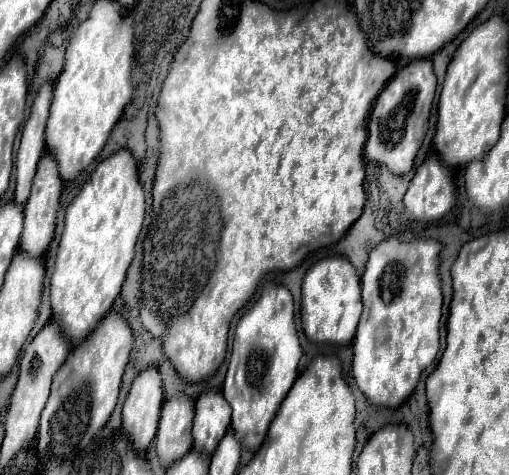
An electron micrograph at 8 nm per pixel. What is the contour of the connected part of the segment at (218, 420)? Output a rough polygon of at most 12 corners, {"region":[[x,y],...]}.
{"region":[[222,392],[196,400],[194,448],[212,454],[230,426]]}

